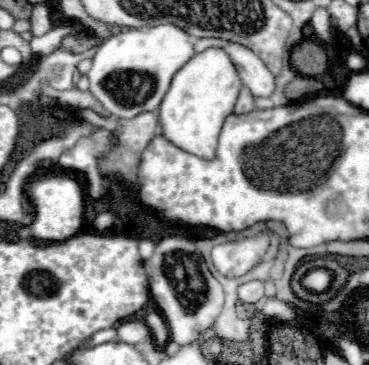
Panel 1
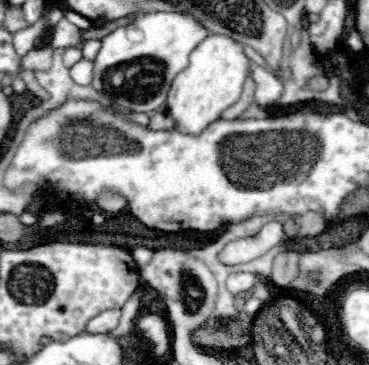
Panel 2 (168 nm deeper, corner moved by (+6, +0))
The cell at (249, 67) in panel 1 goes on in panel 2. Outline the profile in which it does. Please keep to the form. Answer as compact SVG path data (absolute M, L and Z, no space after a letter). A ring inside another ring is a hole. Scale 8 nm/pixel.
M252 64L252 78L256 82L256 102L260 106L272 106L284 92L284 86L282 86L282 80L270 72L268 68L262 68L262 66L256 66Z

